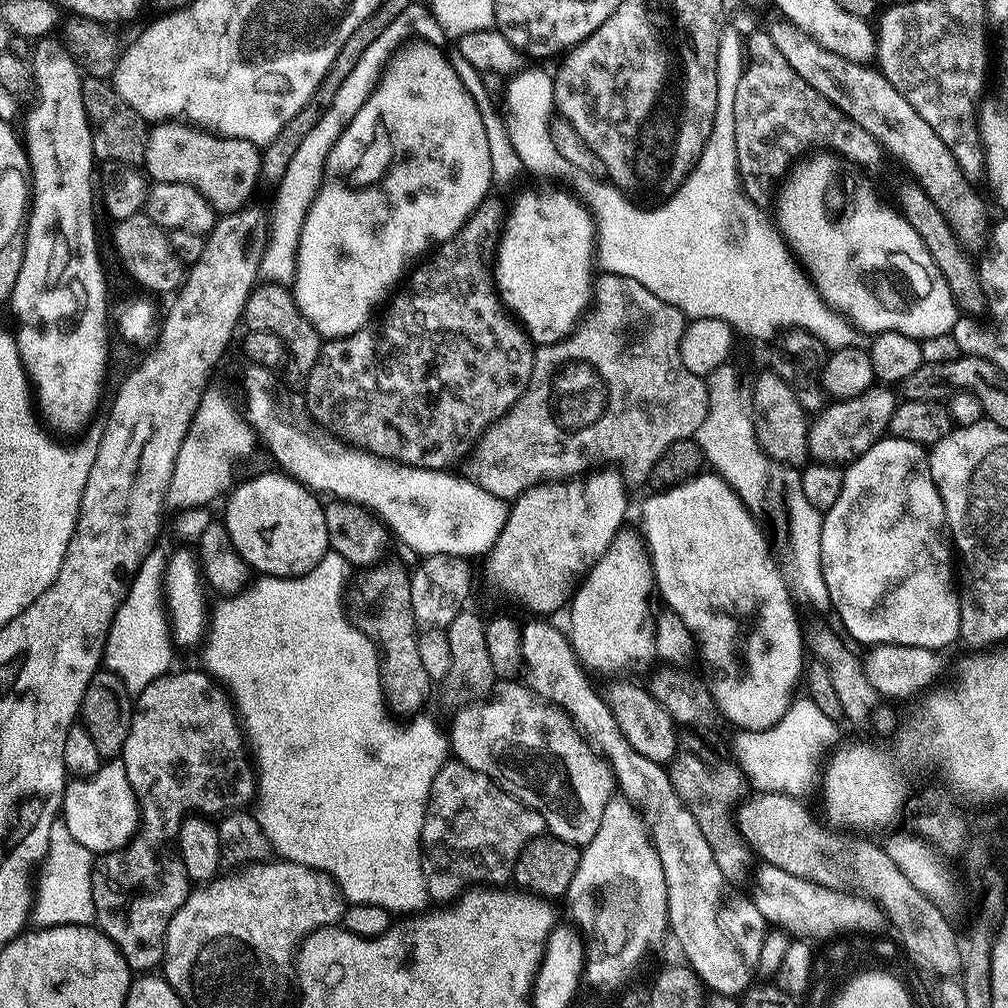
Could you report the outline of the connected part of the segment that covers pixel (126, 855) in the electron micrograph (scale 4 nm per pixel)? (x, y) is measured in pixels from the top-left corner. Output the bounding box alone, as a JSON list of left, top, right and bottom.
[92,800,190,974]

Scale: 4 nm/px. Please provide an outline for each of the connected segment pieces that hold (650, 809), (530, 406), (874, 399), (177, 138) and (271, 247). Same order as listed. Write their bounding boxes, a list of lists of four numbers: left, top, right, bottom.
[[522,622,766,998],[475,272,708,498],[807,386,897,464],[142,122,261,214],[258,2,438,285]]

